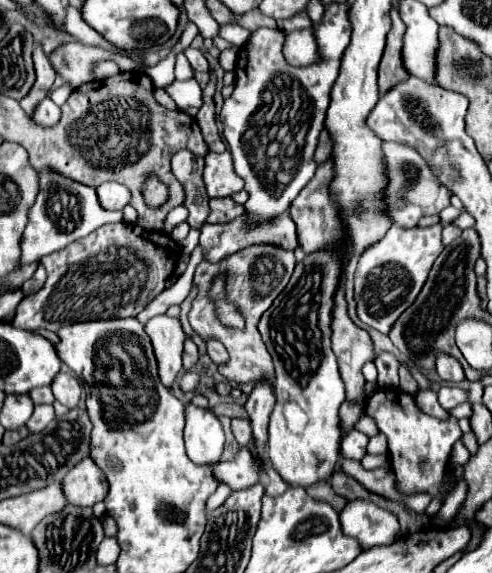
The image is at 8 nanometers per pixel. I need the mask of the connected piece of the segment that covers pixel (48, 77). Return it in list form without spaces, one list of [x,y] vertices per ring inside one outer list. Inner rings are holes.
[[[40,46],[34,48],[34,68],[36,68],[34,88],[20,100],[20,106],[22,106],[28,114],[32,114],[32,110],[36,108],[36,104],[50,94],[52,84],[54,84],[54,76],[56,76],[50,60],[44,56],[44,52],[42,52]]]

